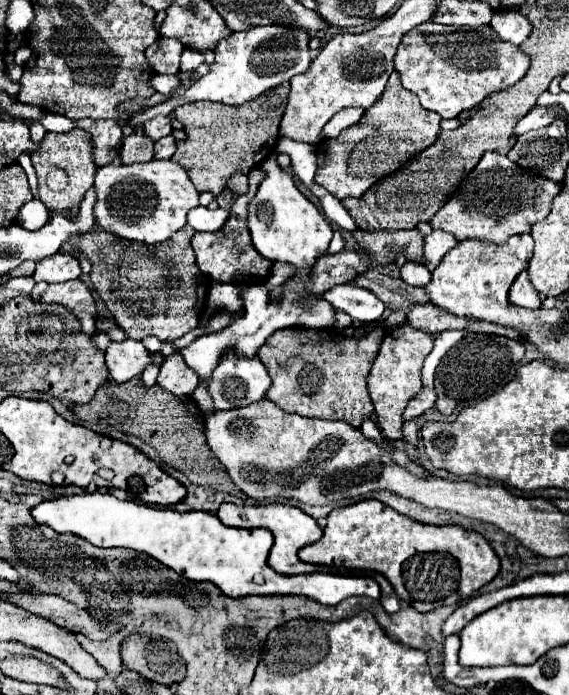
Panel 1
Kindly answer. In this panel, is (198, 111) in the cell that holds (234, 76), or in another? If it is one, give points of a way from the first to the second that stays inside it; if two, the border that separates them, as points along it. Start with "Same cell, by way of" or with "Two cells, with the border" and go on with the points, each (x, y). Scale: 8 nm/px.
Two cells, with the border (194, 101), (204, 100), (222, 105), (240, 106), (260, 98), (264, 91), (272, 90), (274, 87), (282, 85), (282, 83), (290, 82)

